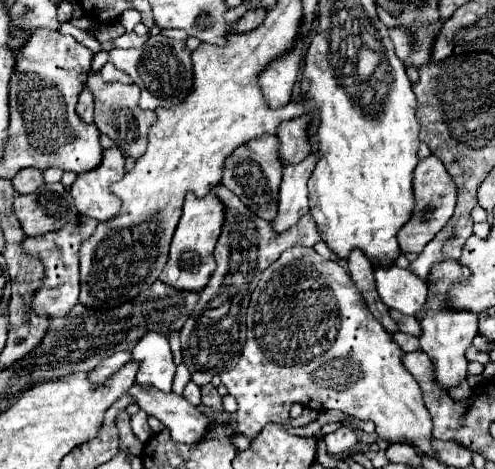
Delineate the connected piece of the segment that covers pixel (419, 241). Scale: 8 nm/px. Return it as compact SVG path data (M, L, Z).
M433 153L427 159L421 159L415 167L413 195L415 195L415 209L411 213L411 219L397 233L401 253L421 253L421 249L435 237L435 233L453 215L453 207L457 201L457 185L443 167L443 163Z

